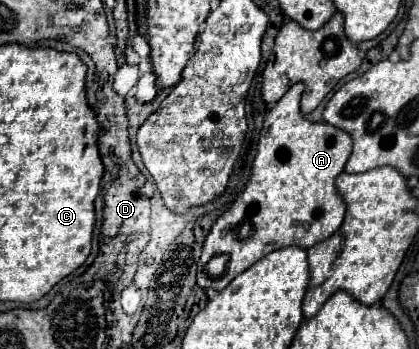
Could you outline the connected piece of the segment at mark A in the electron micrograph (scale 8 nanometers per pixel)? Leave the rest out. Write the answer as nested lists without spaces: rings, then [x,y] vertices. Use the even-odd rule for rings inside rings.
[[[302,83],[292,85],[268,111],[252,163],[252,175],[230,209],[212,223],[202,245],[196,273],[198,287],[222,291],[236,275],[264,255],[290,245],[310,249],[342,225],[346,207],[334,187],[334,179],[344,171],[352,153],[352,139],[332,125],[304,119],[300,113],[302,91]],[[216,255],[226,255],[228,261],[220,275],[210,275],[208,261]]]

